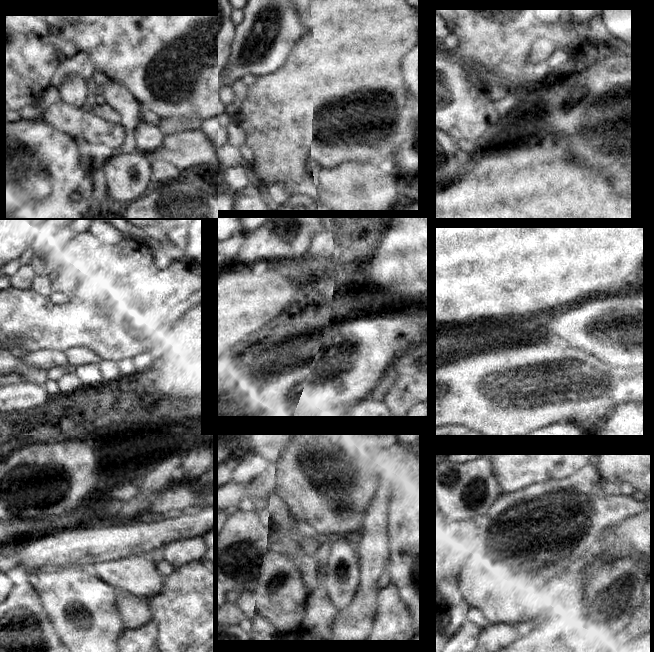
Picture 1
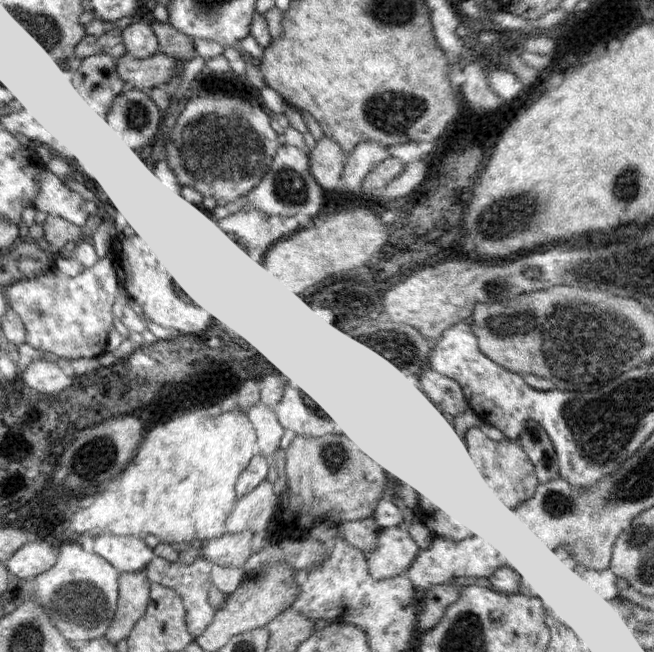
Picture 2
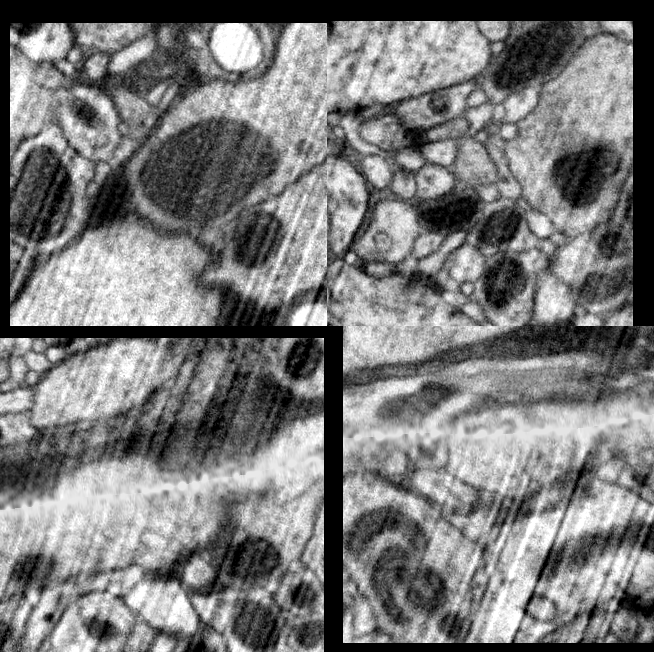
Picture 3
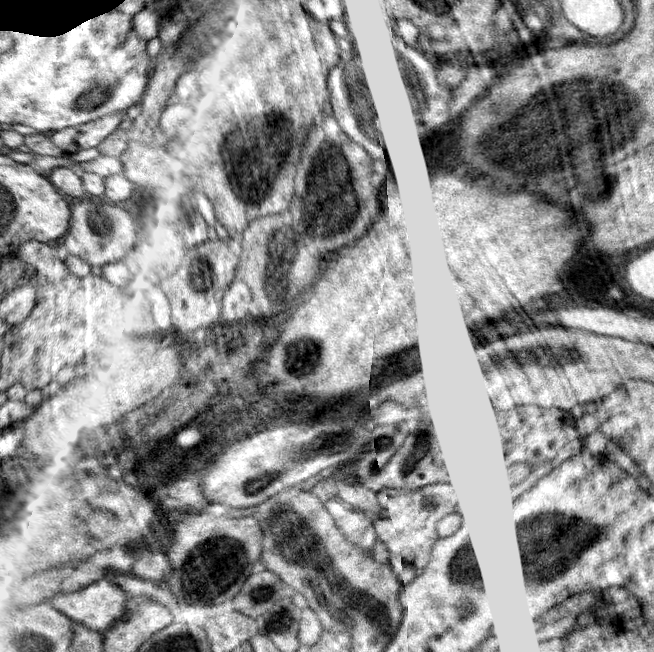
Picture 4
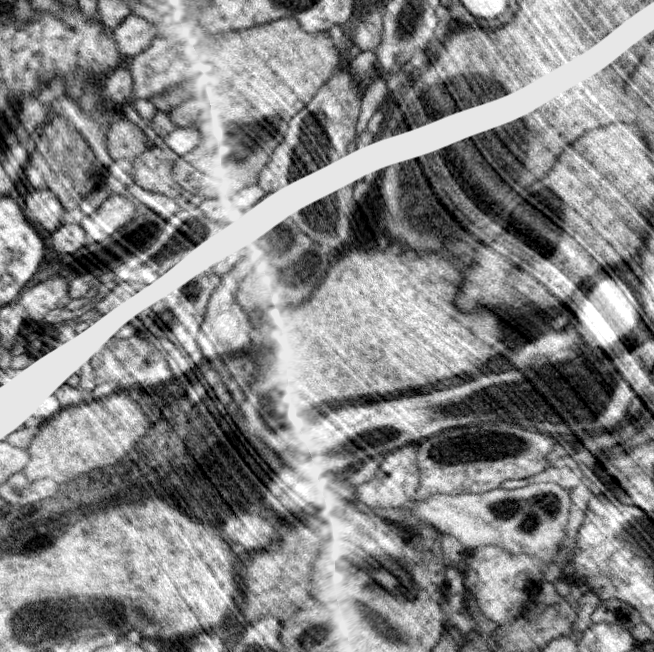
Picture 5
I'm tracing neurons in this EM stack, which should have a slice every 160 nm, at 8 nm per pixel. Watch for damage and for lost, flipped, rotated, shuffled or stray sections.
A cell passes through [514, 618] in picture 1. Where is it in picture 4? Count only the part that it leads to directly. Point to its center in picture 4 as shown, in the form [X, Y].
[413, 516]

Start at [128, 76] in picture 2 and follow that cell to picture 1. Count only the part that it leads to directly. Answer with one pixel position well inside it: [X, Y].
[185, 151]

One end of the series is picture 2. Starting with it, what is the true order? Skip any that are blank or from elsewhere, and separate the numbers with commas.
2, 1, 4, 3, 5

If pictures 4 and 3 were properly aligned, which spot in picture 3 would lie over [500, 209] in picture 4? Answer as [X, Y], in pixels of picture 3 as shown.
[186, 235]

